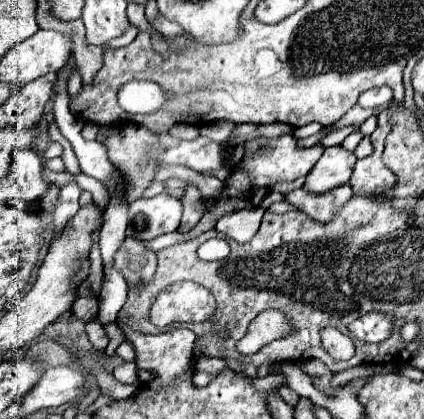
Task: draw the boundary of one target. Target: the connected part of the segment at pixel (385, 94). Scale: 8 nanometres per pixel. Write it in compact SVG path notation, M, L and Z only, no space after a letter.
M375 87L375 89L369 89L365 91L361 97L359 97L359 105L361 107L383 107L383 105L389 105L393 101L393 91L389 87Z

